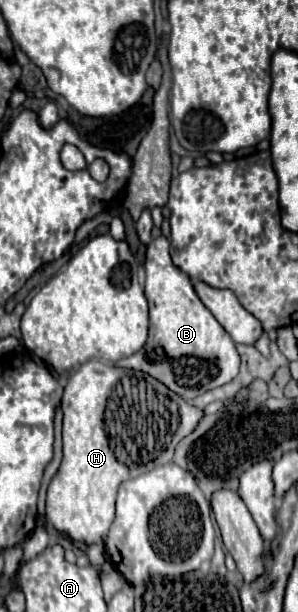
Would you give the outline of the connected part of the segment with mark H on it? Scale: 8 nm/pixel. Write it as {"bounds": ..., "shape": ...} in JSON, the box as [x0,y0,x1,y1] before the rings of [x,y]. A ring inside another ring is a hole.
{"bounds":[46,361,200,545],"shape":[[[86,361],[68,379],[62,397],[64,427],[62,427],[62,463],[52,477],[46,493],[46,519],[74,541],[92,545],[104,543],[104,537],[114,521],[114,501],[122,481],[142,475],[158,465],[172,461],[174,449],[182,437],[194,431],[200,421],[200,411],[172,393],[154,377],[122,369],[104,361]]]}

